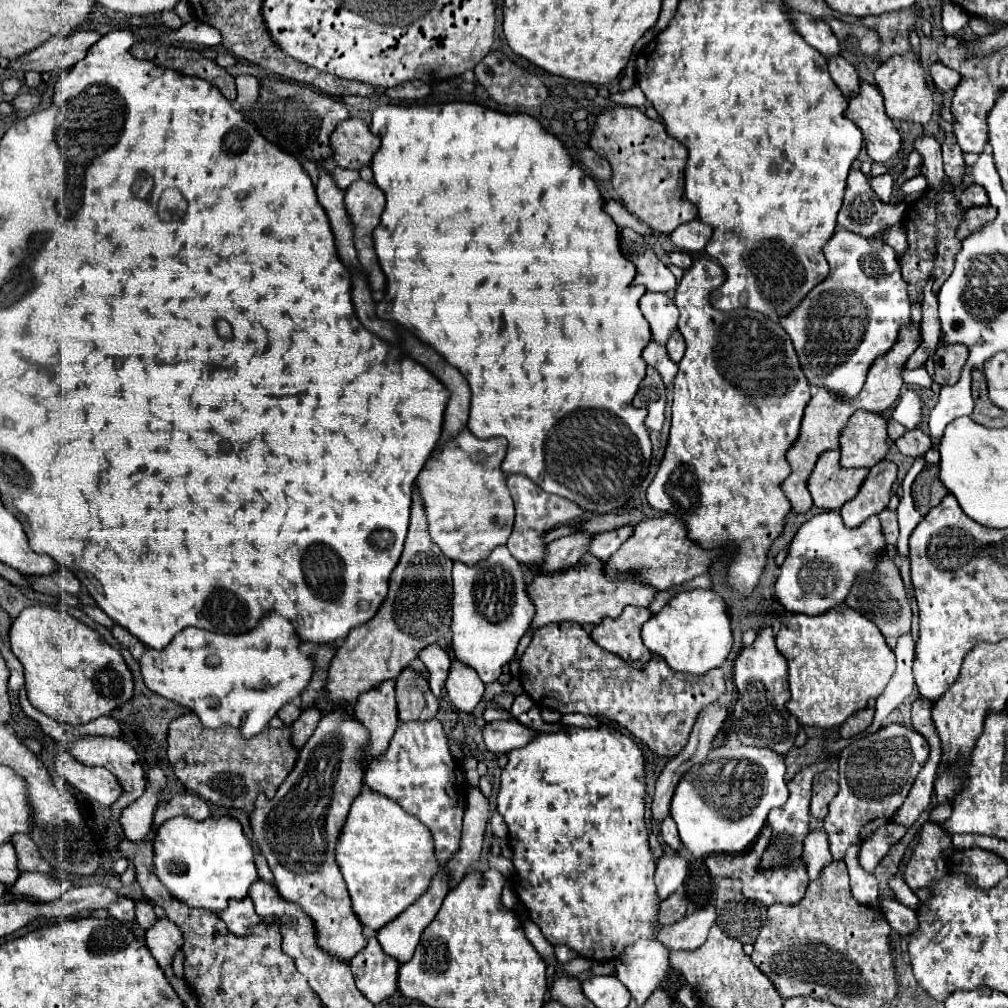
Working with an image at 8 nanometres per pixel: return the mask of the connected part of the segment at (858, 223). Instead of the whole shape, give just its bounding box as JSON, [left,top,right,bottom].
[837,171,907,237]

